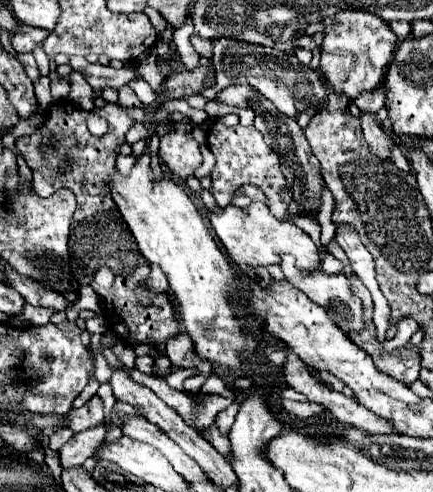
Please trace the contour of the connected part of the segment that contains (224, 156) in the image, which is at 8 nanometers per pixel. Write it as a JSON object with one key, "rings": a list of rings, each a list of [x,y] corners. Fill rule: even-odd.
{"rings":[[[215,123],[209,129],[207,135],[207,145],[211,149],[211,153],[215,155],[217,163],[211,171],[211,181],[213,181],[213,197],[219,203],[219,207],[227,207],[231,201],[231,193],[237,191],[241,185],[245,183],[253,183],[257,187],[263,189],[263,193],[267,195],[267,207],[271,209],[273,215],[277,215],[281,221],[287,221],[287,213],[301,213],[301,207],[293,201],[291,205],[285,205],[279,197],[279,189],[285,187],[285,177],[279,169],[279,159],[273,153],[273,149],[263,141],[261,133],[255,127],[243,127],[243,125],[235,125],[235,127],[225,127]]]}

